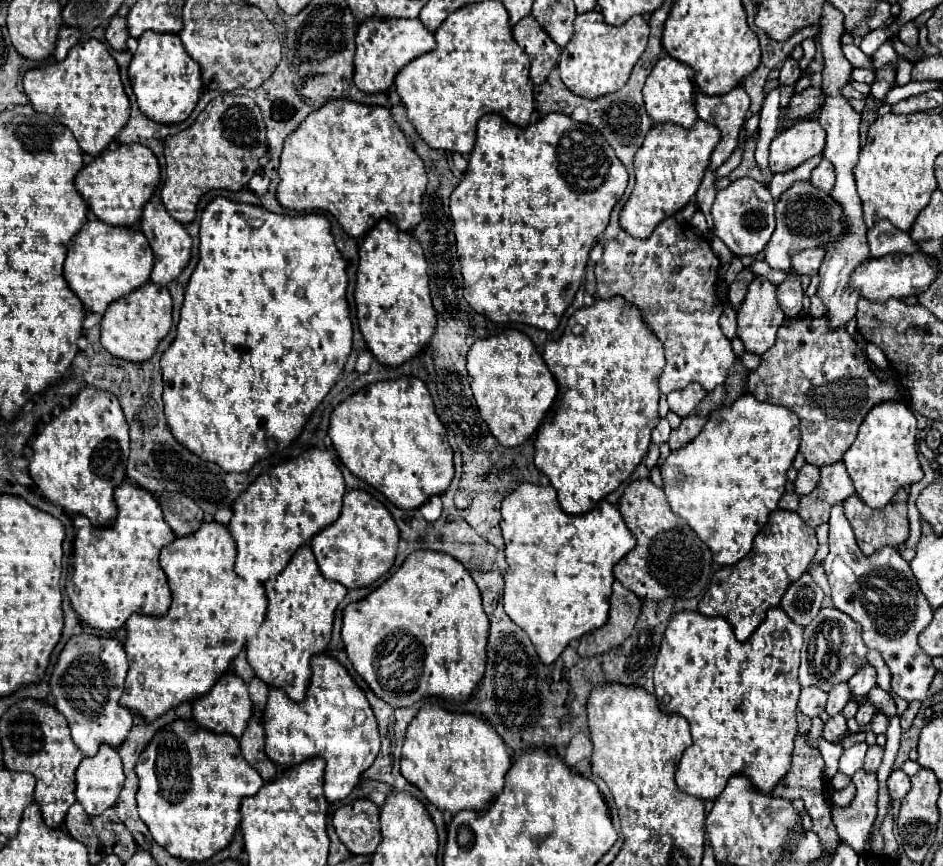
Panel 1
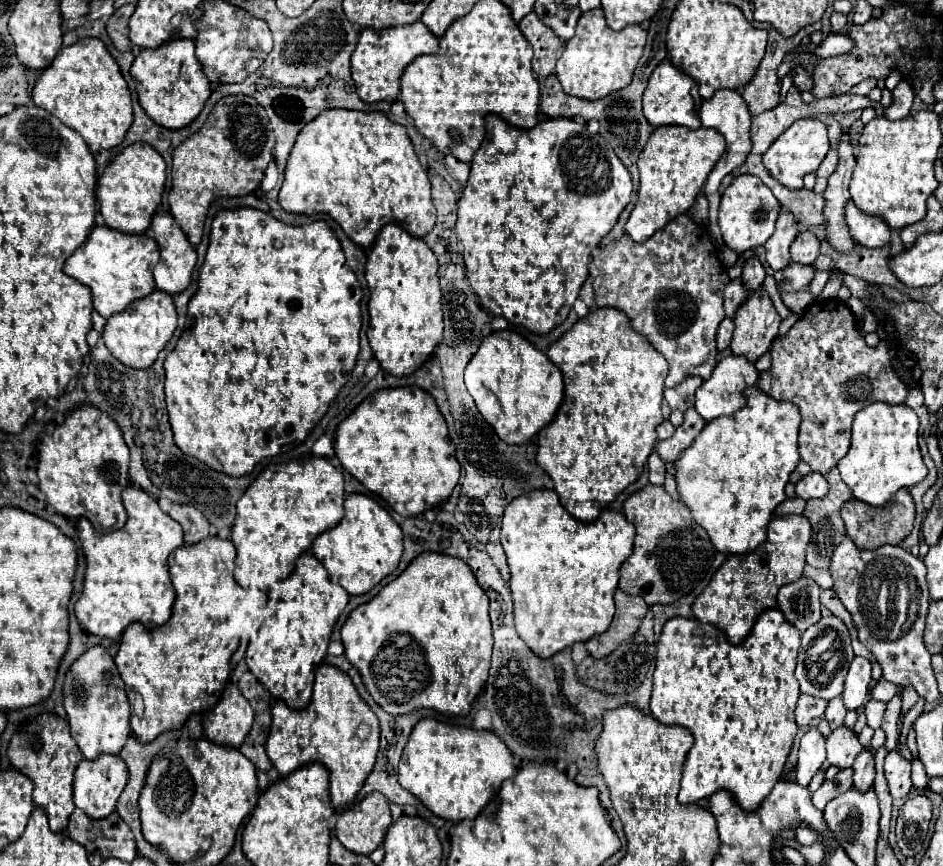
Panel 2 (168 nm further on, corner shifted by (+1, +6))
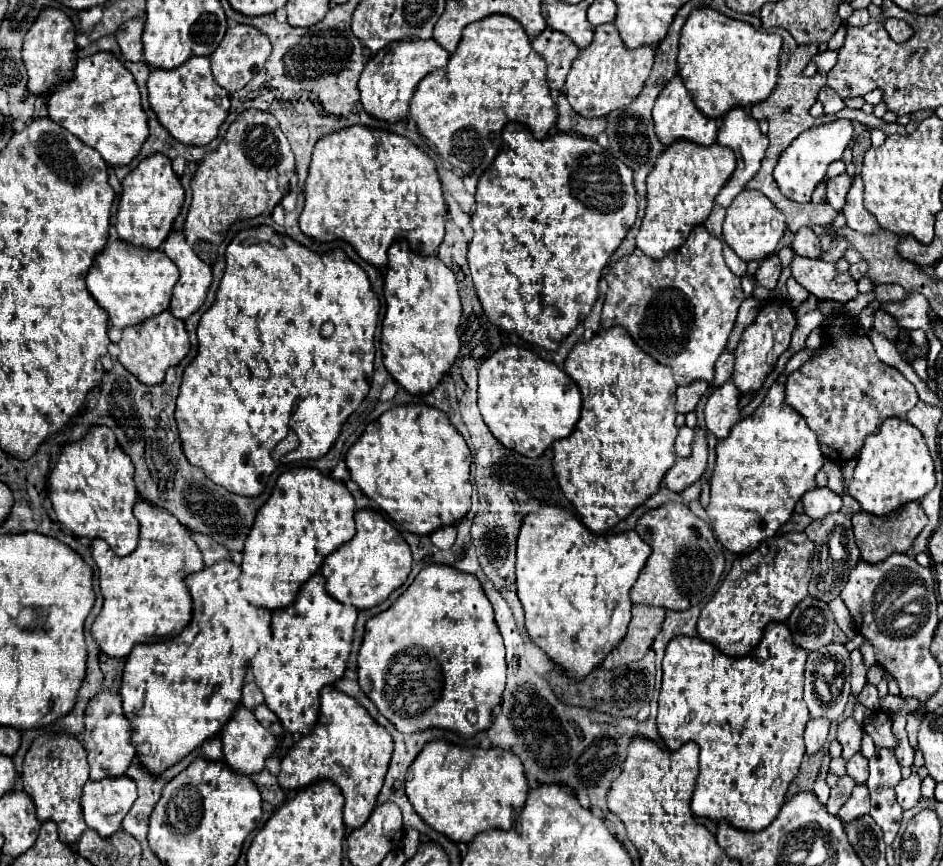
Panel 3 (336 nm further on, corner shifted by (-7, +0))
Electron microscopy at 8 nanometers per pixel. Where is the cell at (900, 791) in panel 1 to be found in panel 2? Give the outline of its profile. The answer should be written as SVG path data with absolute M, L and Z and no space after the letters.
M897 751L887 753L885 757L885 779L889 783L889 791L893 799L907 797L907 793L913 789L911 785L911 763L903 759Z

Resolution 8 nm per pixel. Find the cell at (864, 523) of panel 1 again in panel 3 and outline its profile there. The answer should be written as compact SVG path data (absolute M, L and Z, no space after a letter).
M911 501L911 503L903 505L899 511L893 511L885 517L877 517L877 515L859 511L859 513L855 513L855 517L851 517L851 521L853 521L853 533L855 533L857 547L861 549L861 557L867 563L879 563L895 551L897 553L907 553L909 547L913 545L915 537L927 525L927 515L923 513L923 509L917 501Z

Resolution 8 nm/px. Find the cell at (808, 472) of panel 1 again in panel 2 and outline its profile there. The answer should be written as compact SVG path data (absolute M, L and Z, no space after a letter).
M811 473L811 475L803 477L803 479L795 485L797 497L801 497L801 499L805 499L805 501L809 501L809 499L821 499L821 497L827 495L827 491L829 491L829 485L827 485L825 477L819 475L819 473Z

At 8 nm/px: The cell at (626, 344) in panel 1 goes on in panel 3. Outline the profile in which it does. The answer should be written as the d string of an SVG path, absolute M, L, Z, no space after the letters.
M609 327L595 333L591 339L581 339L569 351L565 359L565 373L577 383L583 409L581 417L569 437L553 443L553 471L565 497L575 507L583 525L603 535L619 521L623 521L637 505L659 489L659 483L667 469L675 463L675 381L671 367L657 363L647 355L623 327Z

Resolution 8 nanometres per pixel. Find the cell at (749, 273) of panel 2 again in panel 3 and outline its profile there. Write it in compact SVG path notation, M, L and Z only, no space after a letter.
M773 255L773 257L767 257L765 261L761 261L761 265L755 273L755 279L757 279L757 285L767 287L767 289L775 289L779 275L781 275L781 265L779 265L777 255Z

